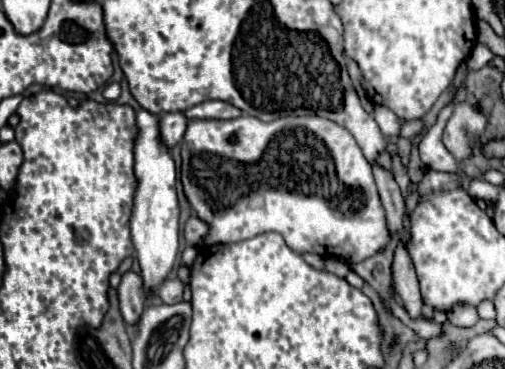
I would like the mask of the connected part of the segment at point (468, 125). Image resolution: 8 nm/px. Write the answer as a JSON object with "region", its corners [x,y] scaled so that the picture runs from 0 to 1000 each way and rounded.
{"region":[[[921,271],[901,282],[893,320],[877,352],[877,390],[901,423],[917,428],[925,417],[925,390],[941,363],[952,363],[964,341],[964,314],[952,298],[952,276]]]}

